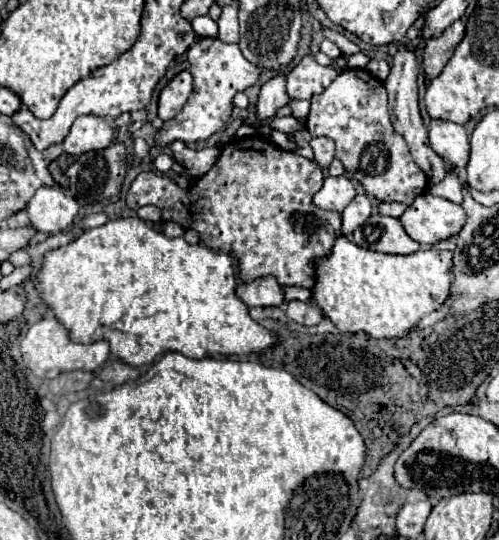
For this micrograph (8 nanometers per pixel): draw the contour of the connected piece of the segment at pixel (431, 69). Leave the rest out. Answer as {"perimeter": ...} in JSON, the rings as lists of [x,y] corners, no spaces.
{"perimeter":[[[456,21],[440,37],[430,39],[426,43],[422,67],[424,67],[424,73],[428,79],[434,79],[440,75],[440,71],[450,61],[456,45],[462,41],[462,37],[464,37],[464,21]]]}

